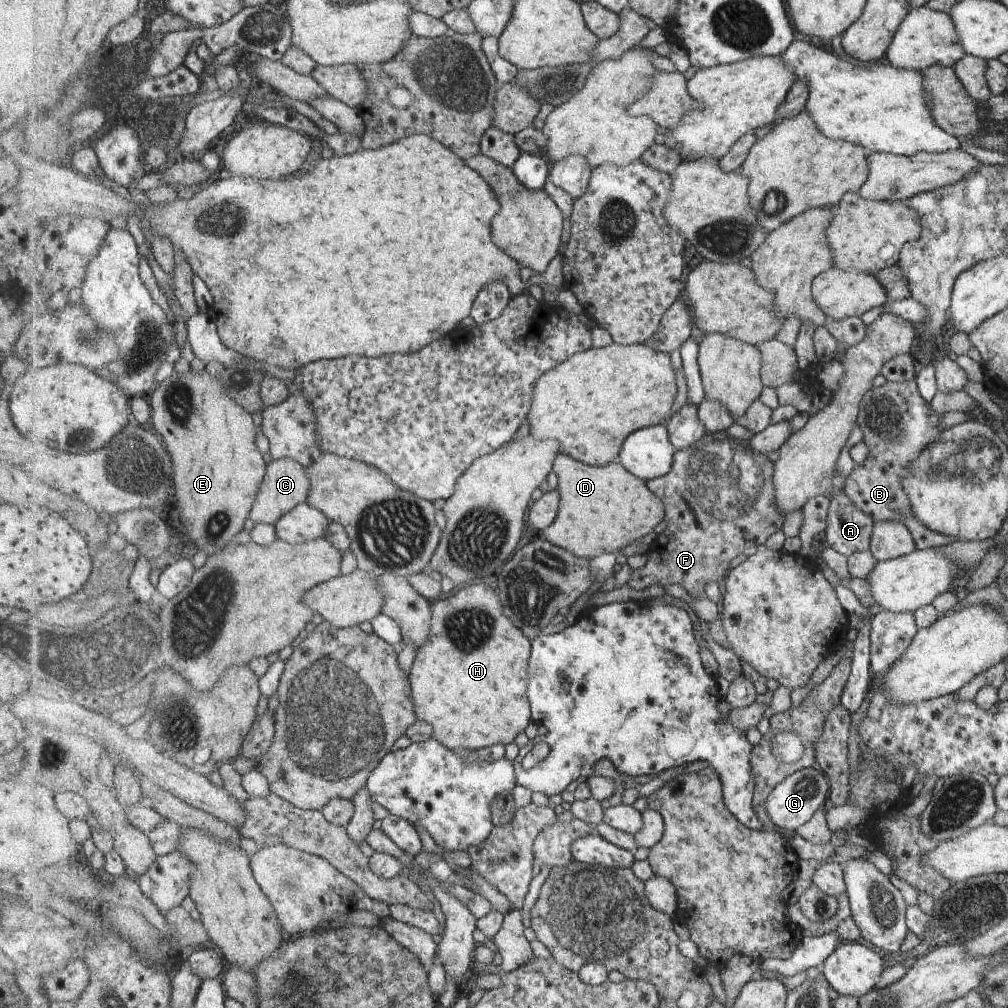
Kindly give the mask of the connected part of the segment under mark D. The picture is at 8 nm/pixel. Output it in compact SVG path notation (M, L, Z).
M561 452L554 471L558 476L561 504L555 522L543 534L553 544L577 556L592 560L605 553L617 554L621 548L653 533L655 526L666 520L663 500L620 459L605 466L595 466Z

